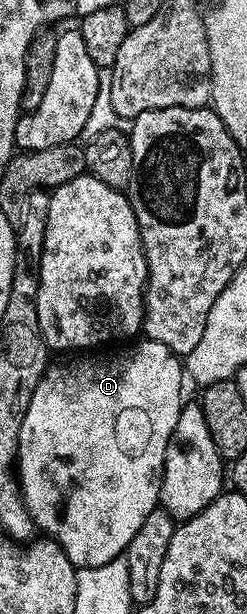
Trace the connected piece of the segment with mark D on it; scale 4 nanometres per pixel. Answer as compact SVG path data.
M150 340L136 341L131 354L103 354L107 352L83 352L71 356L68 362L48 365L43 379L37 384L33 396L29 400L29 408L25 412L25 420L21 420L21 436L19 437L19 456L17 459L17 477L19 491L23 494L23 503L35 521L36 527L51 541L56 542L65 552L67 559L76 568L109 564L109 560L120 557L127 546L137 536L137 528L145 524L145 516L159 506L159 489L163 479L163 465L167 455L167 445L171 443L173 428L177 428L177 416L185 405L183 398L183 378L185 382L185 366L180 355L175 354L165 344L157 344Z

